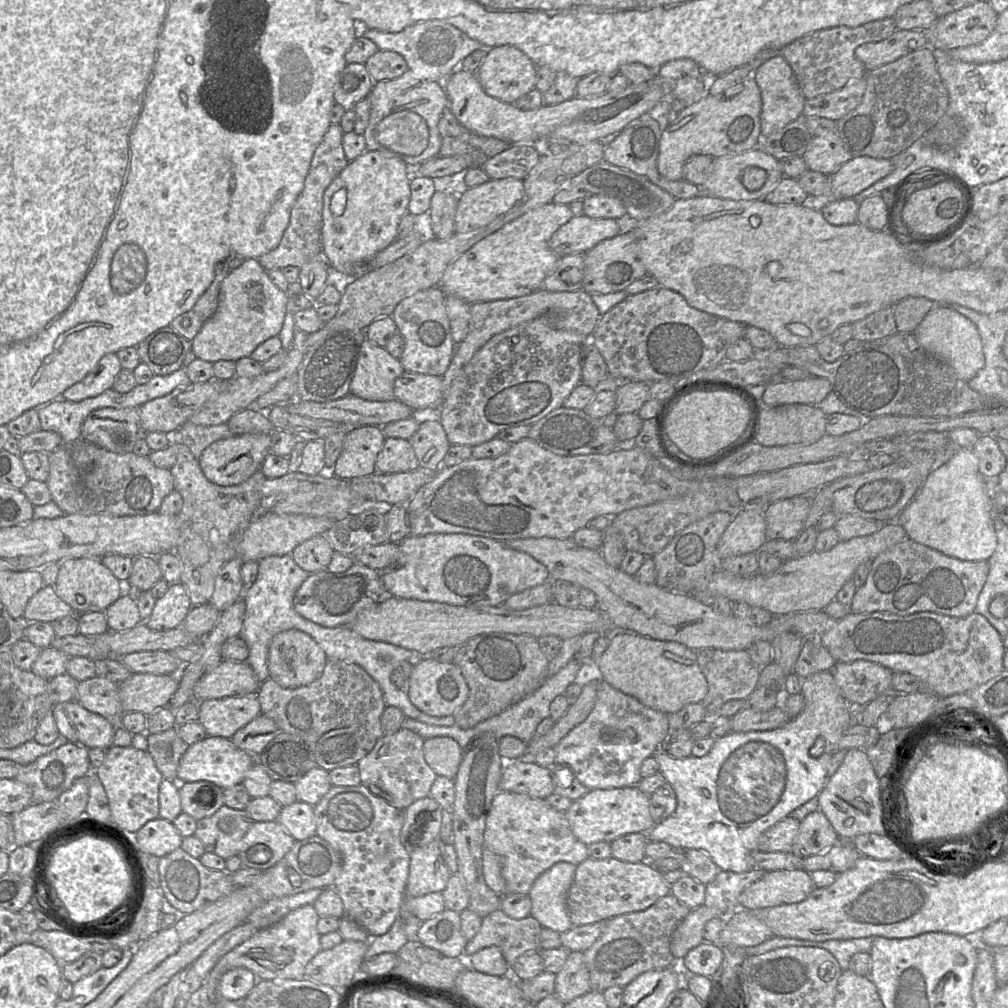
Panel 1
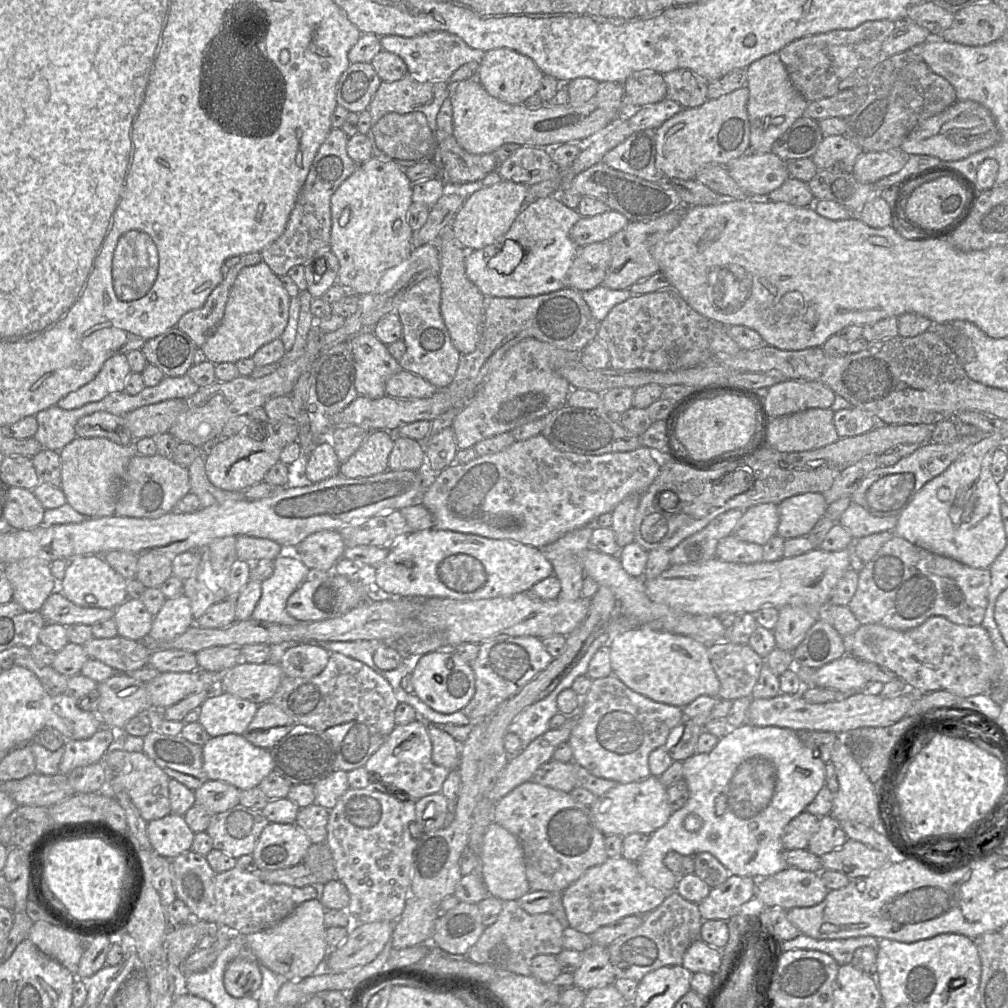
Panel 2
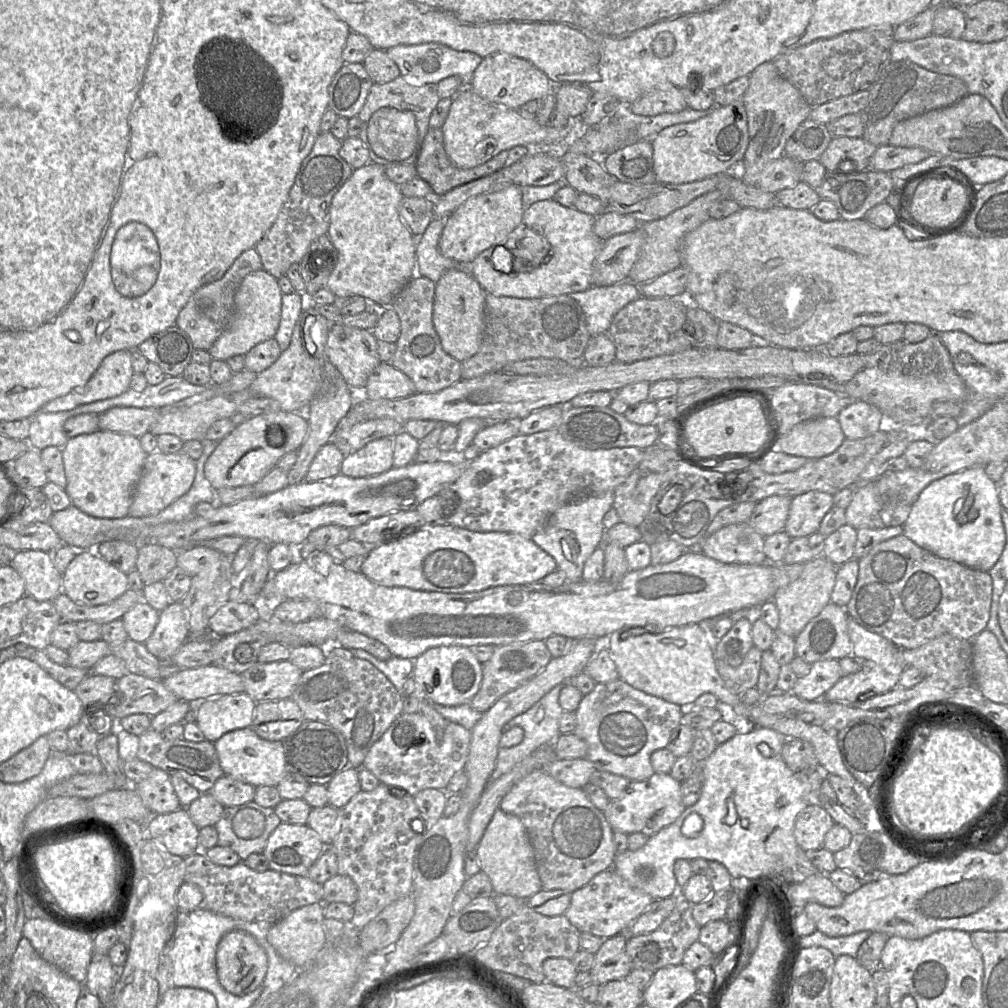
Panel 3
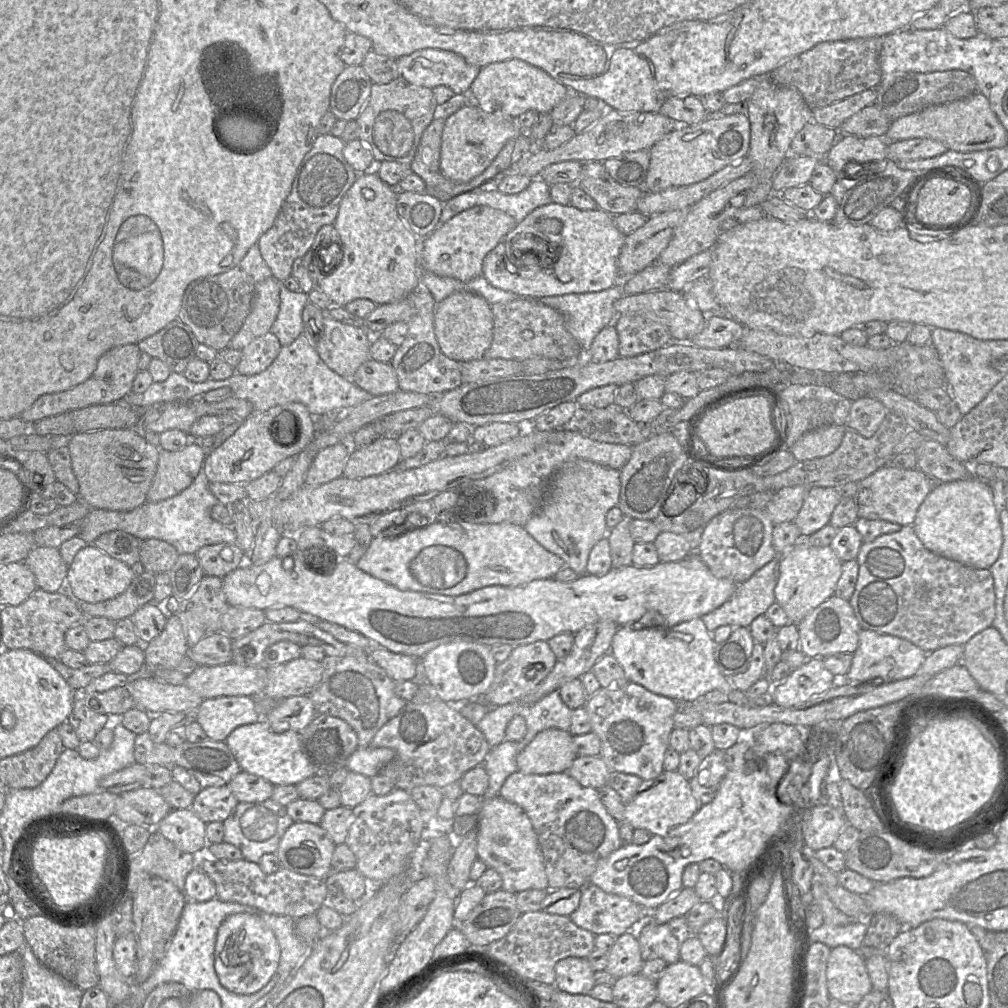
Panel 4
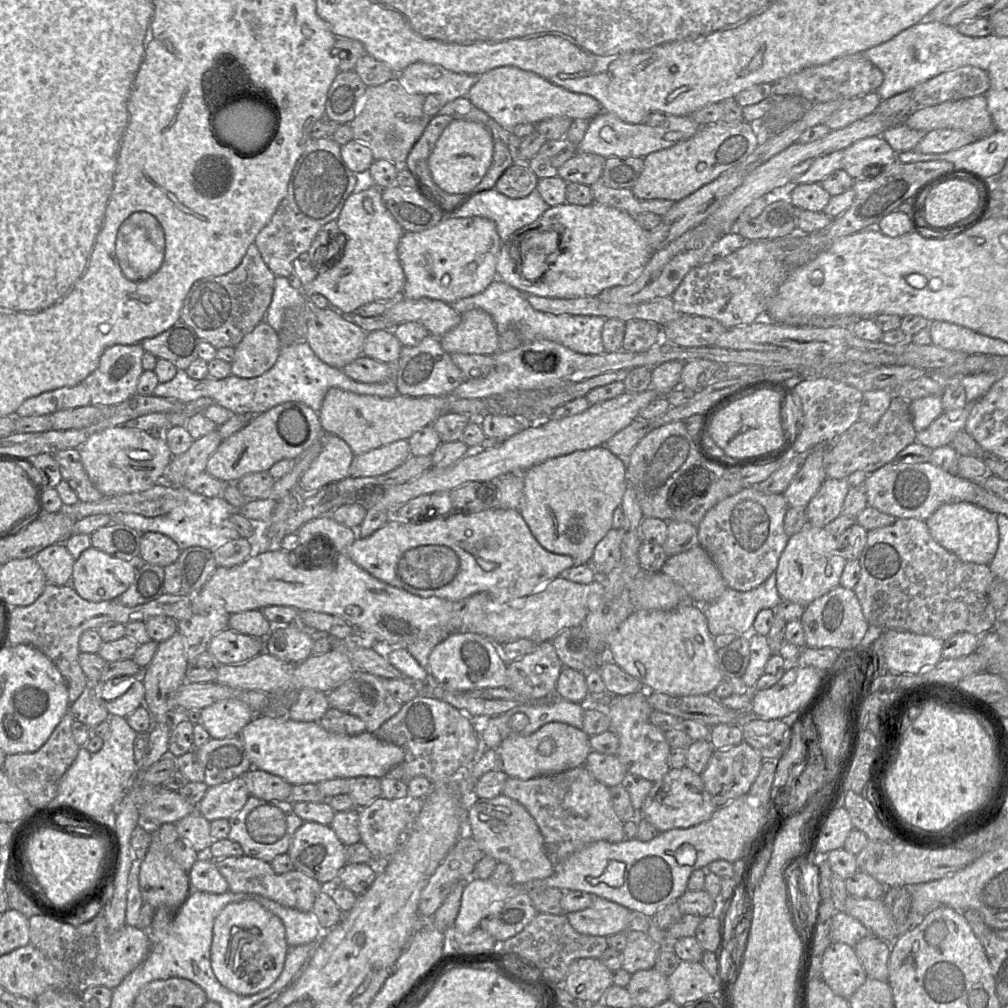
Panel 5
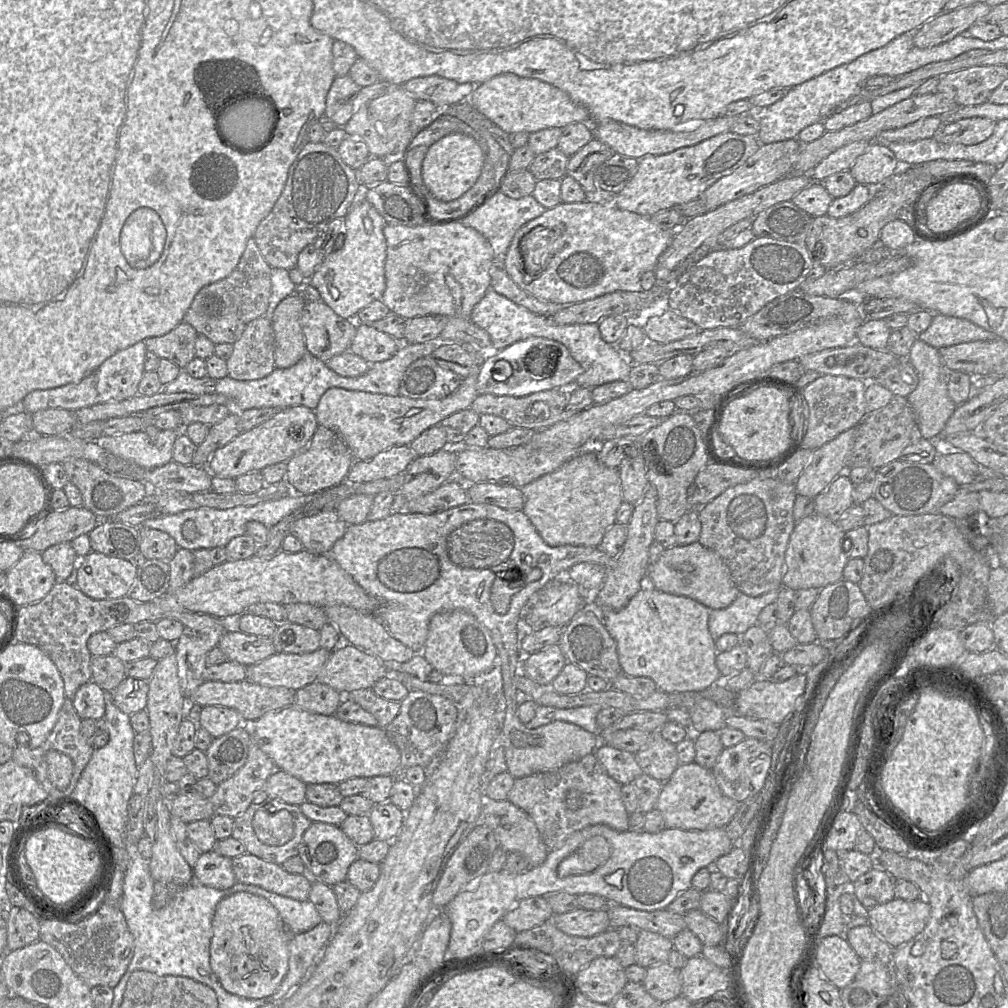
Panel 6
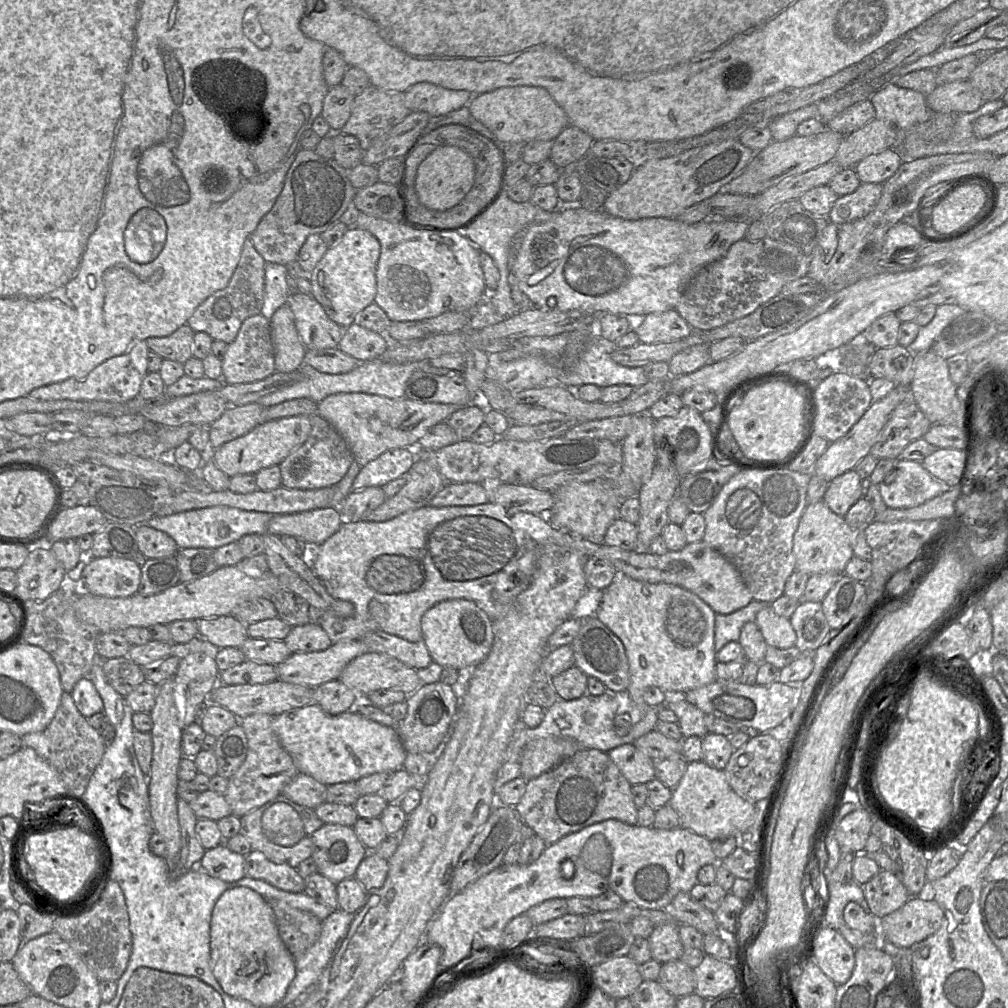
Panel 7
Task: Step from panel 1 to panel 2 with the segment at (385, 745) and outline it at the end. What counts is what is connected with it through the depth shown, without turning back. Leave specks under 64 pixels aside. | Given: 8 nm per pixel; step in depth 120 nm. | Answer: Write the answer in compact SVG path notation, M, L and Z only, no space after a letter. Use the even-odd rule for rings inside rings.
M416 719L394 727L385 742L364 765L373 784L401 791L405 797L400 799L411 799L415 802L425 796L441 792L442 785L451 770L433 763L428 724L422 719Z

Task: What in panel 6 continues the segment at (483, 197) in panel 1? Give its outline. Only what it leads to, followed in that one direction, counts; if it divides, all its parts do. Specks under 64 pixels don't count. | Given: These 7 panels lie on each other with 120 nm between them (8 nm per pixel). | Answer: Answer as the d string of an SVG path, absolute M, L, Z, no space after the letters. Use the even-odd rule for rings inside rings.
M458 221L404 226L386 224L383 233L387 243L385 261L386 289L381 300L390 312L404 319L420 316L445 316L470 319L477 303L491 288L491 268L495 264L489 241L474 228Z

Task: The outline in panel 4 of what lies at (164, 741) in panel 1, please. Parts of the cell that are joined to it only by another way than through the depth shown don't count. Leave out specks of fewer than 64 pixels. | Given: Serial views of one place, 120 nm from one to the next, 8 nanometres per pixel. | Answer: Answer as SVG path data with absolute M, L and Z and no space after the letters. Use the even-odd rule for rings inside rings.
M145 732L136 736L134 757L135 763L141 765L157 764L169 770L181 766L197 779L202 788L227 785L235 775L242 771L225 741L210 739L198 743L185 741L180 745L170 746L167 743L155 743L149 733Z

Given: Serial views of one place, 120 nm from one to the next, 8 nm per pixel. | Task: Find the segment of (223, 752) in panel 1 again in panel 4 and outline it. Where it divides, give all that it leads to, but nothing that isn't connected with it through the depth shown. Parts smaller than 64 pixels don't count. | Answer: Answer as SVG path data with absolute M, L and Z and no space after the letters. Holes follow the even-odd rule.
M266 721L239 726L225 740L242 771L265 778L273 785L297 785L315 775L315 769L302 750L299 733L273 732Z

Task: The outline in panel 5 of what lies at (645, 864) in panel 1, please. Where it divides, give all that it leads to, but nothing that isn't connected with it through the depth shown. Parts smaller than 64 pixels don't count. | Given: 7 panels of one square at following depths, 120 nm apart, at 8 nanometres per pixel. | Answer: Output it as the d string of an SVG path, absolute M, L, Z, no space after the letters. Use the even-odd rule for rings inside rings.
M597 896L588 908L566 916L574 930L591 936L608 937L637 925L633 911Z

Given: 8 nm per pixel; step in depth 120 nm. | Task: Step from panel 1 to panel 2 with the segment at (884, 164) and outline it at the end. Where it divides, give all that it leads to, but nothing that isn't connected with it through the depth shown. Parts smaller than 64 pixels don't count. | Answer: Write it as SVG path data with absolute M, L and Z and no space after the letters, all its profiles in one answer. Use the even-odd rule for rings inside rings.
M899 149L880 152L862 152L852 174L861 183L874 184L878 180L899 172L909 155Z

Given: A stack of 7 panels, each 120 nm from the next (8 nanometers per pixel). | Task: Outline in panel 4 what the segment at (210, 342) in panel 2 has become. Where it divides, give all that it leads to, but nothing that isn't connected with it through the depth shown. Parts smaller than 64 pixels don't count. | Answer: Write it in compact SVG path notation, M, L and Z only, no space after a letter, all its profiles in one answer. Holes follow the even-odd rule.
M270 277L257 284L251 311L226 348L242 350L255 338L270 331L279 312L281 282Z

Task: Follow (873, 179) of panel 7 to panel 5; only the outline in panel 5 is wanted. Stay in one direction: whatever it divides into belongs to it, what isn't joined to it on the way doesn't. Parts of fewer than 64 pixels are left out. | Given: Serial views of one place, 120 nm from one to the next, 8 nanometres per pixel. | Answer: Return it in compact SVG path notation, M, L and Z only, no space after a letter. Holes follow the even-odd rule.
M881 136L858 140L843 151L842 169L854 180L869 179L865 175L867 167L884 168L897 159L896 152Z

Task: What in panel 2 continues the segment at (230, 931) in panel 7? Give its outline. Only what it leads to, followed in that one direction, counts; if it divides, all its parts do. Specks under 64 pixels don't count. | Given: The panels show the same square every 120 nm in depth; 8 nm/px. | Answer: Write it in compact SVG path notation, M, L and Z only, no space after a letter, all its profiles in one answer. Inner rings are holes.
M236 958L225 969L224 987L235 998L257 996L261 983L259 962Z

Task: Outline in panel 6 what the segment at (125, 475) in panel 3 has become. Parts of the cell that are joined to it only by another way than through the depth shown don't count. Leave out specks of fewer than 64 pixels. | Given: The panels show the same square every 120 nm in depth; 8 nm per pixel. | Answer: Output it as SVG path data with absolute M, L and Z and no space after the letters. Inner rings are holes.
M143 430L114 436L102 436L97 442L111 454L132 462L144 469L153 469L172 461L174 442L180 430L160 430L155 437L148 436Z

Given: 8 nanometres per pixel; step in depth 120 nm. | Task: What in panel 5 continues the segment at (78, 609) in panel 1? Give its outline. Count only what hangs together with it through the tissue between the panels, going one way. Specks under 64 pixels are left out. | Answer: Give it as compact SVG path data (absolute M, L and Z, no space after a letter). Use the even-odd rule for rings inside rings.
M91 546L75 561L68 586L87 601L112 601L129 588L135 575L136 571L129 561Z

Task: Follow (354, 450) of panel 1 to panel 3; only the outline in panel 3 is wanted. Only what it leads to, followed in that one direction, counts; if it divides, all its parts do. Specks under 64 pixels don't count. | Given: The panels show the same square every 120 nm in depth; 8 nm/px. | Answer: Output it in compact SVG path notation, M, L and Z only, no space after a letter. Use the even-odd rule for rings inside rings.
M393 438L373 440L358 451L345 456L341 464L341 473L352 478L379 475L394 467L393 455Z

